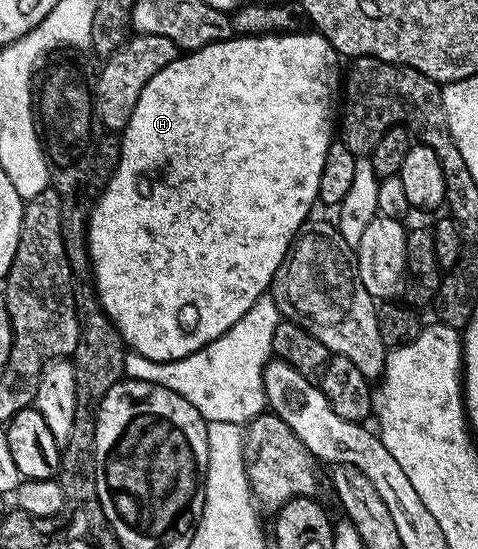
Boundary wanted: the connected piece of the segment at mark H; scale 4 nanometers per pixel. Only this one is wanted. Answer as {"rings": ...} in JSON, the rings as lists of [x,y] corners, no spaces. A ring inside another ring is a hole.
{"rings":[[[301,32],[298,34],[249,34],[247,36],[233,36],[221,42],[211,43],[200,50],[185,53],[177,56],[173,62],[166,64],[162,72],[158,72],[142,88],[142,96],[138,96],[138,104],[134,104],[130,120],[122,132],[121,137],[121,159],[118,160],[116,170],[110,176],[110,180],[105,184],[103,192],[96,200],[92,212],[88,216],[88,256],[90,259],[90,277],[96,288],[96,298],[100,301],[100,306],[106,312],[106,316],[116,326],[116,331],[124,338],[124,345],[129,351],[146,356],[155,362],[176,362],[180,358],[190,356],[198,352],[206,344],[210,344],[216,338],[221,338],[235,322],[257,302],[264,293],[271,287],[278,268],[290,248],[290,244],[296,239],[296,234],[300,230],[303,222],[309,221],[312,205],[315,207],[318,202],[318,176],[322,176],[322,164],[326,160],[326,148],[334,140],[332,134],[332,121],[338,118],[338,95],[342,90],[342,66],[340,70],[341,55],[337,54],[336,49],[321,36],[318,32]]]}

